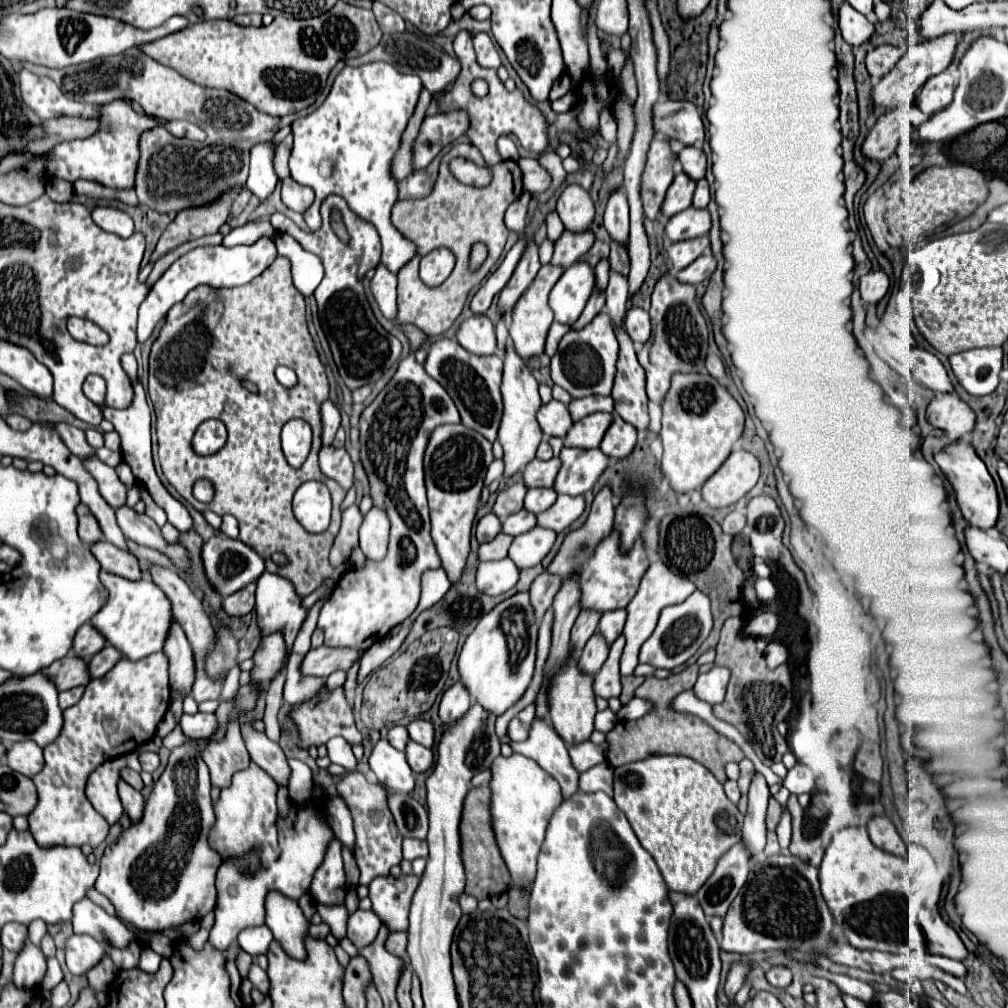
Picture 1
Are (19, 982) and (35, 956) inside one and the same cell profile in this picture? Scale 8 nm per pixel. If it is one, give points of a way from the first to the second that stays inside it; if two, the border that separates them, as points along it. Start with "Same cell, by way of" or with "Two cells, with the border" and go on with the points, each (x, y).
Same cell, by way of (19, 966)

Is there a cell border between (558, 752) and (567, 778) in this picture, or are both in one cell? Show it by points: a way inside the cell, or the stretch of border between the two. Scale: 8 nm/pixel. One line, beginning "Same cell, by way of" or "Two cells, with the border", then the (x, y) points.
Same cell, by way of (562, 763)

